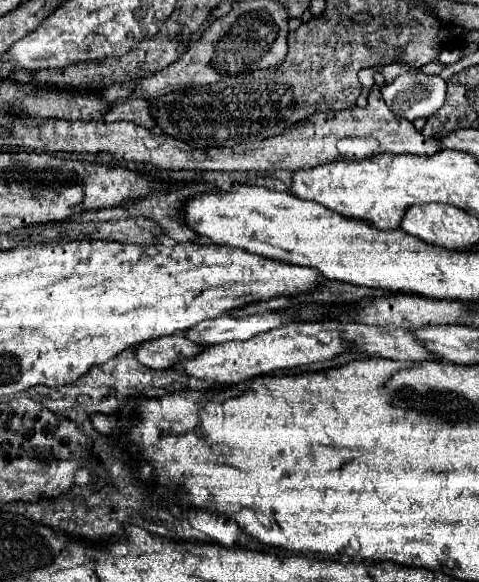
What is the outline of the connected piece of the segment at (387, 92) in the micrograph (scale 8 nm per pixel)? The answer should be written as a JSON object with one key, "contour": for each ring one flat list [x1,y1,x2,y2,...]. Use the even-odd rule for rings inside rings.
{"contour":[[417,70,401,74,393,84,381,88,393,114,411,122,437,112,445,102,445,90,447,86,439,76,427,76]]}

